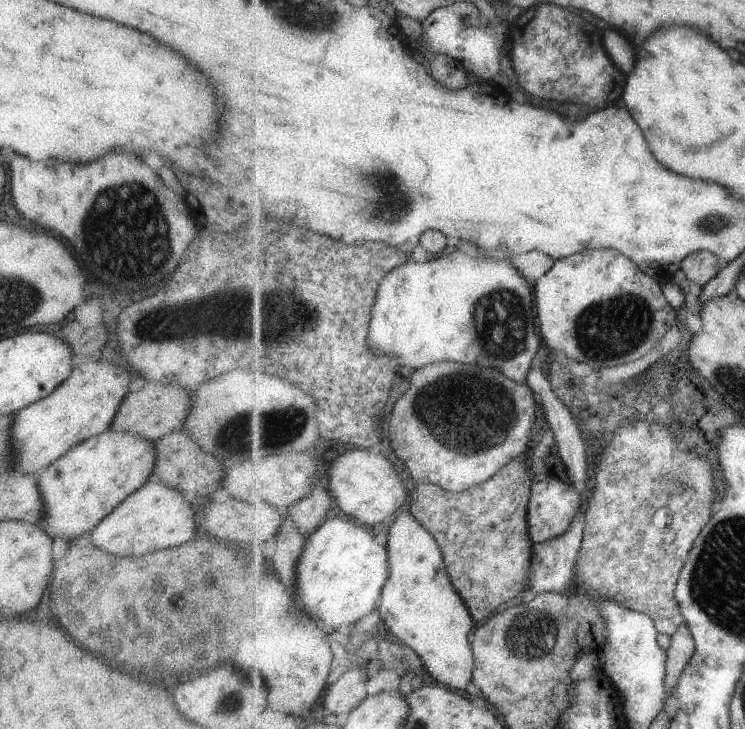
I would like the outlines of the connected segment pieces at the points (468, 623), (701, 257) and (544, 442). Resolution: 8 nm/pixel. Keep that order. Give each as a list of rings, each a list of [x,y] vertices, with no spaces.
[[[409,505],[399,510],[386,527],[389,534],[386,545],[390,554],[391,576],[383,588],[377,612],[387,622],[390,632],[416,652],[423,666],[437,681],[465,692],[465,686],[474,680],[475,658],[471,630],[475,621],[467,603],[455,588],[454,582],[451,582],[442,547],[434,535],[410,512]]]
[[[707,250],[693,252],[680,262],[680,268],[690,280],[701,286],[715,278],[723,265],[723,261],[717,254]]]
[[[545,426],[545,434],[533,451],[532,459],[529,462],[534,471],[534,484],[532,485],[532,497],[528,506],[528,523],[530,535],[535,543],[545,542],[551,538],[557,538],[565,534],[575,520],[581,506],[586,504],[582,491],[570,480],[567,474],[567,467],[561,454],[559,444],[555,440],[555,432],[550,426]]]

